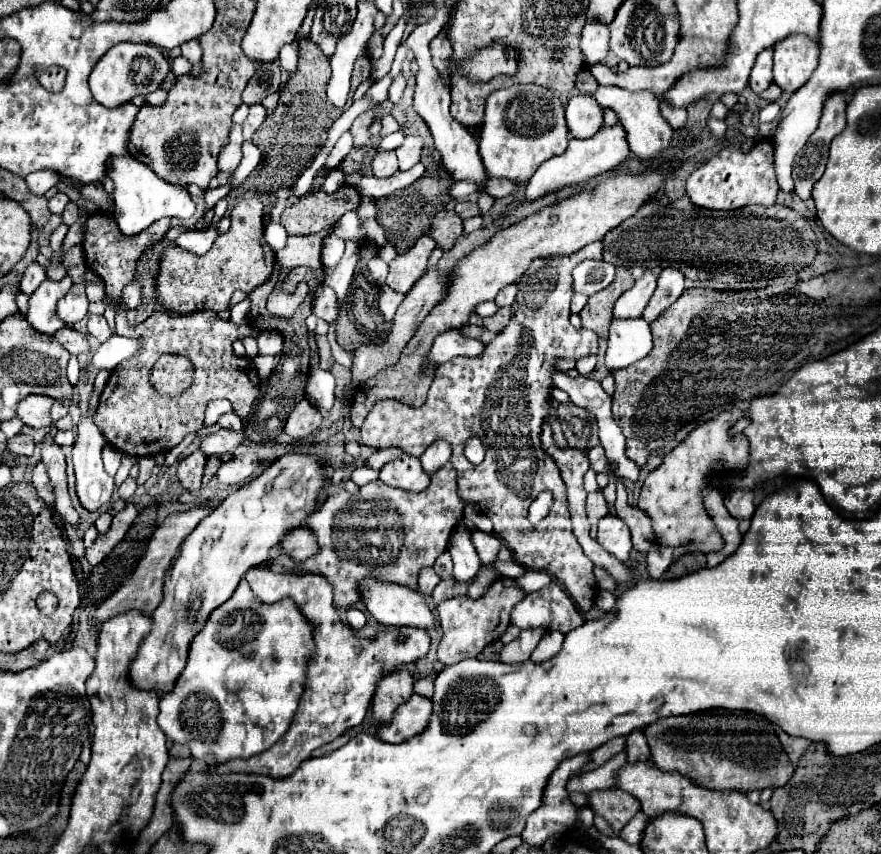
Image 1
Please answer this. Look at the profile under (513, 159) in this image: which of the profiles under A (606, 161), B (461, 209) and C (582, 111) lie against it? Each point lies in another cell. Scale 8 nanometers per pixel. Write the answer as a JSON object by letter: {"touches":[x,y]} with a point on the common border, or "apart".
{"A":{"touches":[548,159]},"B":"apart","C":{"touches":[565,122]}}

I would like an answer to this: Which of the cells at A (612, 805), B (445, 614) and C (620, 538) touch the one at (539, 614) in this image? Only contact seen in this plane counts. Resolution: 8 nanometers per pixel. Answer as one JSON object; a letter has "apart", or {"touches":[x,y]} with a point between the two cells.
{"A":"apart","B":{"touches":[514,607]},"C":"apart"}

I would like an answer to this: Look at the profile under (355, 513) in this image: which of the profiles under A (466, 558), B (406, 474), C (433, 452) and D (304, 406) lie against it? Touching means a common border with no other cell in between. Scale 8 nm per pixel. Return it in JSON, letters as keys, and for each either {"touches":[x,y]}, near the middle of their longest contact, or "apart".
{"A":{"touches":[450,535]},"B":{"touches":[401,488]},"C":{"touches":[439,468]},"D":"apart"}

